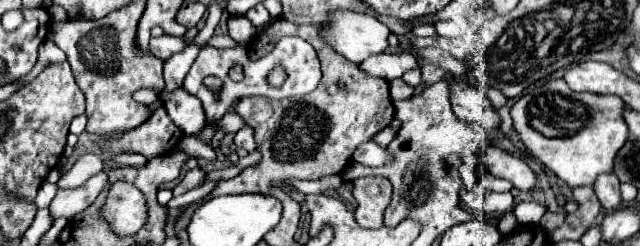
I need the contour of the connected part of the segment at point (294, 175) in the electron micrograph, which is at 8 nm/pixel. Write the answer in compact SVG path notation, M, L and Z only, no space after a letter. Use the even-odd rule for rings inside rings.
M279 18L267 28L267 32L253 38L249 46L249 58L253 58L253 54L267 54L277 40L283 38L283 34L307 40L319 54L323 78L317 90L295 100L245 96L237 102L235 112L245 120L247 126L255 130L255 142L257 150L261 152L261 160L255 166L245 168L239 176L219 182L211 192L211 198L247 192L269 194L271 186L287 188L289 180L313 180L329 174L341 174L351 164L351 156L357 146L369 142L377 132L391 124L395 108L389 98L389 82L361 72L355 64L333 52L333 48L321 38L321 28L323 24L297 26L285 18ZM339 80L345 82L345 90L337 86Z

